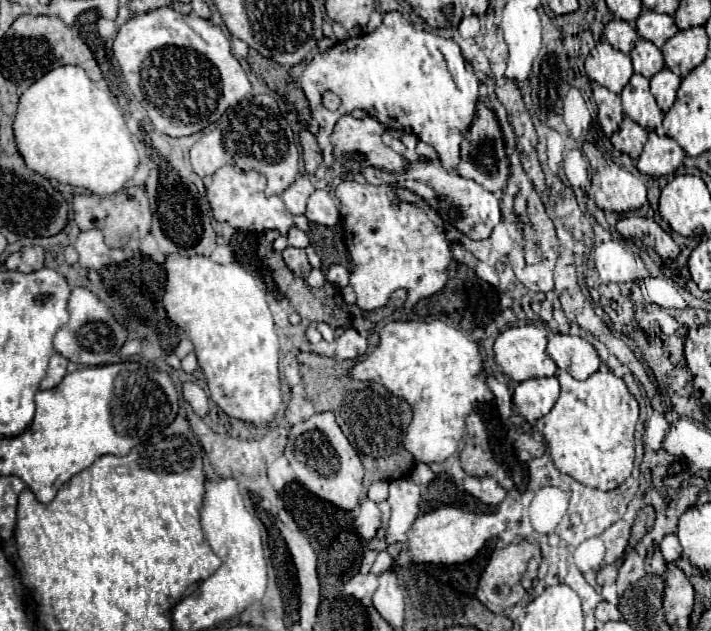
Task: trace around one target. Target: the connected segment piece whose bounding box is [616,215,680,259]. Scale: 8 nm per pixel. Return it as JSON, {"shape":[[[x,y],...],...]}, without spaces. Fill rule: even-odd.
{"shape":[[[630,215],[630,217],[620,219],[618,225],[616,225],[616,229],[618,229],[618,233],[622,237],[640,239],[644,245],[656,249],[656,253],[662,259],[674,259],[680,253],[680,247],[674,243],[674,239],[670,237],[670,233],[664,231],[654,219]]]}

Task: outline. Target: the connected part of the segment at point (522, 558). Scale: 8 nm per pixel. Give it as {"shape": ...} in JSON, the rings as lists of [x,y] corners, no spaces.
{"shape":[[[520,541],[520,543],[510,543],[502,549],[494,549],[482,577],[480,577],[480,583],[478,583],[478,589],[476,589],[476,597],[482,605],[486,605],[492,613],[502,613],[506,607],[514,605],[522,595],[524,595],[524,587],[520,585],[522,581],[522,575],[526,573],[528,565],[532,563],[534,557],[540,555],[540,547],[538,545],[532,545],[528,541]]]}

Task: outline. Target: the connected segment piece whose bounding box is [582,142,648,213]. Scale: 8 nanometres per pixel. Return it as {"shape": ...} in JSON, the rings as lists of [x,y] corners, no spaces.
{"shape":[[[585,142],[582,153],[588,157],[592,167],[590,197],[600,209],[626,213],[647,202],[646,185],[630,171],[624,171],[620,165],[616,165],[608,155],[600,153],[596,145]]]}

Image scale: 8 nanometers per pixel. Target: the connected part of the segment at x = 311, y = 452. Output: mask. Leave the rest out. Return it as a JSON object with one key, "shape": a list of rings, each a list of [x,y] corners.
{"shape":[[[330,411],[316,413],[290,429],[286,457],[296,473],[296,479],[308,491],[322,497],[324,501],[338,505],[344,511],[352,511],[358,505],[362,493],[364,465]]]}

